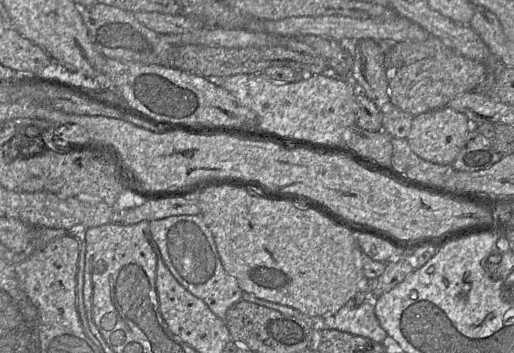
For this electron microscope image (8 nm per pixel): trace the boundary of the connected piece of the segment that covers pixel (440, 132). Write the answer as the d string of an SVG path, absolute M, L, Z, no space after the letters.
M446 106L413 117L406 140L420 158L436 164L452 165L465 145L470 128L471 121L465 114Z

